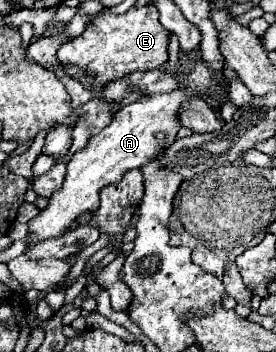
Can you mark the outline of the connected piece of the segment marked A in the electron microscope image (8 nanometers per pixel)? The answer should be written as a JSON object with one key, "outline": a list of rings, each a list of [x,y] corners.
{"outline":[[[198,60],[194,70],[184,78],[184,86],[170,94],[156,94],[156,96],[142,96],[138,102],[128,104],[120,108],[112,122],[96,136],[92,136],[88,148],[76,152],[72,160],[68,162],[68,172],[64,178],[64,184],[60,190],[54,190],[52,196],[48,198],[48,206],[40,210],[36,218],[28,222],[28,246],[38,244],[48,238],[58,238],[64,236],[70,226],[88,212],[94,212],[100,206],[100,190],[104,186],[116,184],[122,180],[124,172],[140,168],[144,160],[152,160],[160,148],[164,146],[162,140],[158,140],[154,134],[156,132],[166,132],[166,146],[170,146],[176,140],[176,132],[180,130],[180,120],[178,118],[178,108],[186,100],[186,96],[208,96],[210,92],[220,90],[212,82],[212,70],[204,60]]]}

